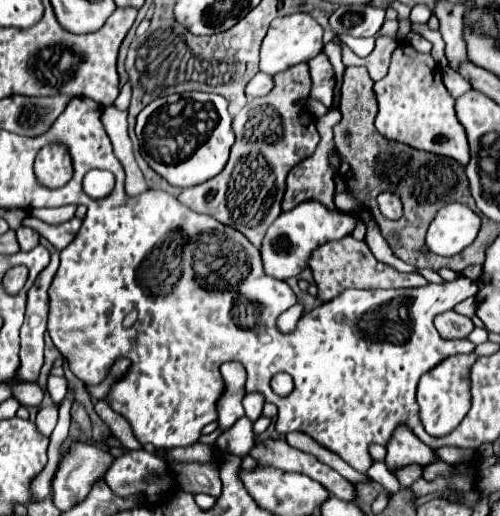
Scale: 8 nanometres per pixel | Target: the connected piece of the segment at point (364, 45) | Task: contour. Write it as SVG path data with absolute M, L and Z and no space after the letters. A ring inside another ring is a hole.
M340 35L340 39L342 39L358 57L366 57L366 55L372 51L374 43L376 43L374 37L372 37L372 39L358 39L358 37L350 37L350 35Z

